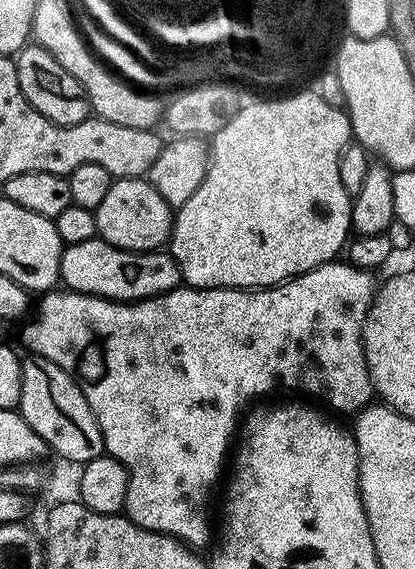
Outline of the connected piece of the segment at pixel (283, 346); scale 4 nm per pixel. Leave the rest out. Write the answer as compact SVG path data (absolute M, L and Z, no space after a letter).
M330 262L320 264L315 270L302 276L296 276L294 280L274 284L272 288L256 290L178 286L162 296L152 296L150 300L136 302L103 300L99 296L85 296L82 292L50 290L40 297L41 305L38 308L36 305L35 308L35 312L38 312L37 317L35 314L24 325L26 328L21 332L21 340L33 351L34 357L42 356L48 360L54 360L64 368L72 370L79 377L80 383L85 389L87 402L99 422L105 452L114 456L129 475L124 515L147 530L161 532L164 536L173 536L182 544L187 544L194 550L201 550L201 547L209 540L209 512L205 507L208 506L209 499L213 496L213 487L216 486L221 471L223 471L222 476L226 471L225 455L229 452L229 443L232 440L234 443L239 421L246 409L257 402L252 402L252 400L257 400L260 396L275 391L276 388L290 388L293 392L310 392L311 395L318 396L322 400L322 402L320 401L322 405L330 404L337 412L356 414L362 408L369 407L375 396L375 387L370 375L369 360L365 357L365 337L370 313L373 311L375 297L379 292L379 284L373 281L373 276L372 271L354 268L348 262Z

